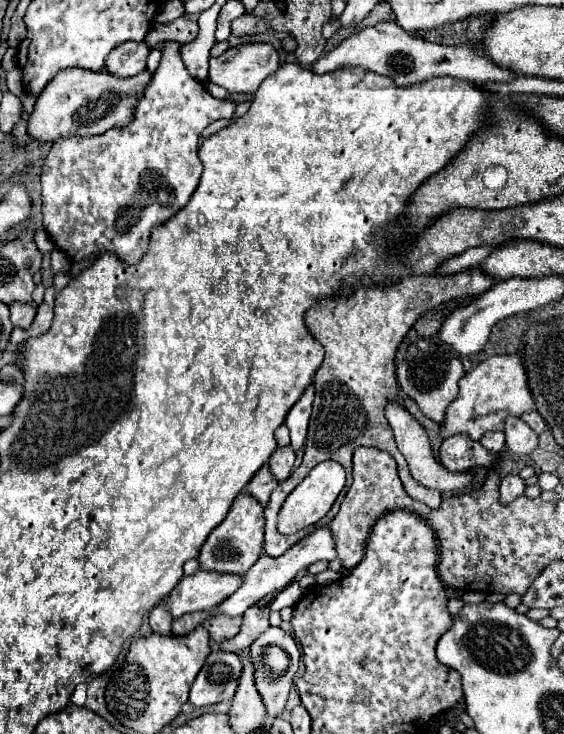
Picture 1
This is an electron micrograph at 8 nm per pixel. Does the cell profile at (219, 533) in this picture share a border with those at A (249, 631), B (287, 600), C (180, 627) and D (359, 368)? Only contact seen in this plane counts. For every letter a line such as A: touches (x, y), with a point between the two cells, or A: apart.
A: apart
B: apart
C: apart
D: touches (264, 530)

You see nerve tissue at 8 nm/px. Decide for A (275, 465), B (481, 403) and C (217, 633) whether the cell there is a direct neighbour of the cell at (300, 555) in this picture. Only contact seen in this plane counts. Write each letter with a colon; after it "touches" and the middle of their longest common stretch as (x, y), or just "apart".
A: apart
B: apart
C: touches (226, 615)

